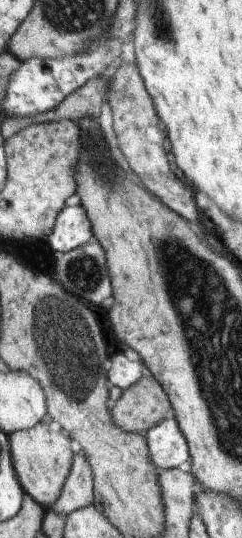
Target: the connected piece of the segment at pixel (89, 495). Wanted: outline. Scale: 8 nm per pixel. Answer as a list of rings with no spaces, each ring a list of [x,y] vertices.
[[[78,451],[74,454],[71,470],[61,494],[51,507],[57,514],[68,516],[77,508],[93,505],[94,485],[91,466],[85,454]]]

